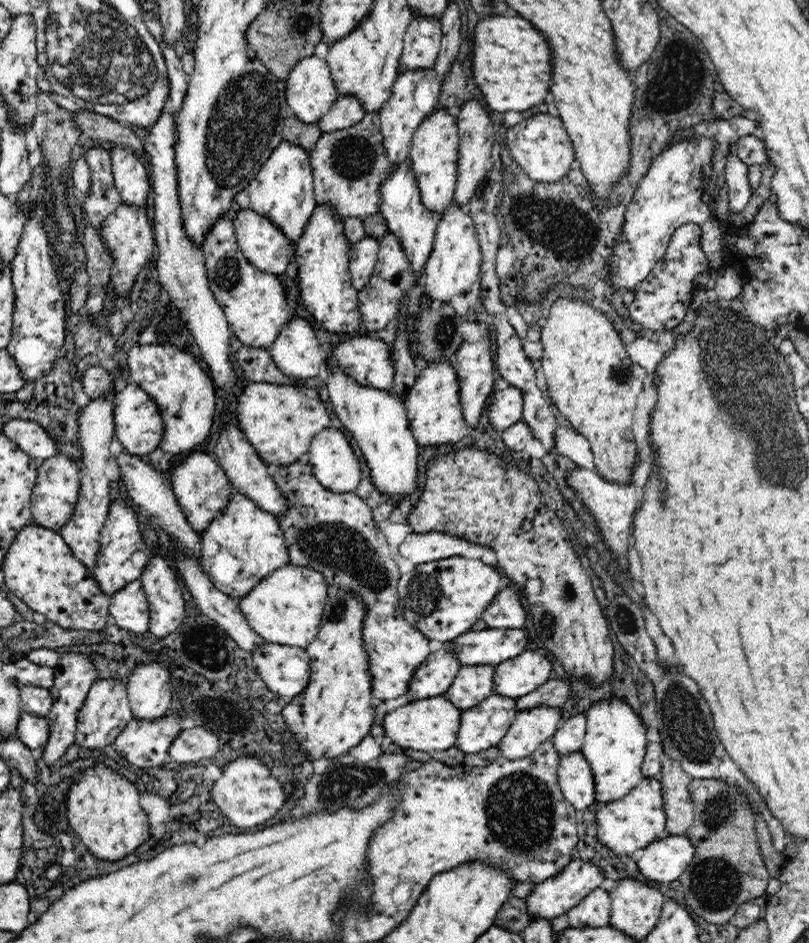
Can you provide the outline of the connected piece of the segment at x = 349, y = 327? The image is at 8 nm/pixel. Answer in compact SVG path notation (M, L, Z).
M329 202L317 204L308 225L295 243L296 275L306 310L316 324L336 334L361 331L359 292L353 288L349 273L351 246L346 238L344 219Z

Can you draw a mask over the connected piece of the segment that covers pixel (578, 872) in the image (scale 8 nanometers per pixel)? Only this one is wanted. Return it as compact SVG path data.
M574 855L570 862L554 876L547 878L544 882L538 883L531 894L525 898L529 916L536 918L554 918L566 914L568 910L574 908L591 890L598 888L600 882L604 880L602 869L590 861L583 861Z

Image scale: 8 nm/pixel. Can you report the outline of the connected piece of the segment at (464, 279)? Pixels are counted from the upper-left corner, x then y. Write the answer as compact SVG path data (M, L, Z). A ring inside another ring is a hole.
M452 202L448 212L438 222L432 252L423 270L425 292L429 295L429 301L450 302L457 294L470 292L471 282L476 278L480 279L481 262L481 246L474 222L465 208Z

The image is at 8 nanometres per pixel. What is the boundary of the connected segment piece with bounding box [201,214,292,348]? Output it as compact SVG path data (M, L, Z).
M232 214L224 215L218 218L218 221L212 226L212 229L202 242L201 249L205 258L205 267L209 278L210 289L218 304L227 316L227 323L232 330L232 335L236 336L242 344L248 346L270 347L276 340L276 336L283 326L290 320L292 314L288 309L287 295L282 287L281 280L277 274L267 273L256 268L241 251L237 243L237 236L232 223Z

